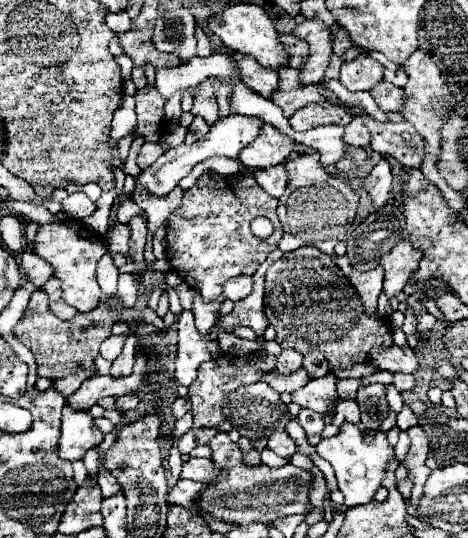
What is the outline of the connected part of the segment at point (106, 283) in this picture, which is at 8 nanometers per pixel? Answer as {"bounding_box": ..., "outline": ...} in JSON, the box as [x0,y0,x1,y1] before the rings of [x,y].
{"bounding_box":[96,252,118,298],"outline":[[[108,252],[100,258],[96,272],[98,272],[96,276],[98,276],[98,284],[104,292],[104,296],[114,298],[116,296],[116,282],[118,282],[118,268],[116,268],[116,264]]]}

